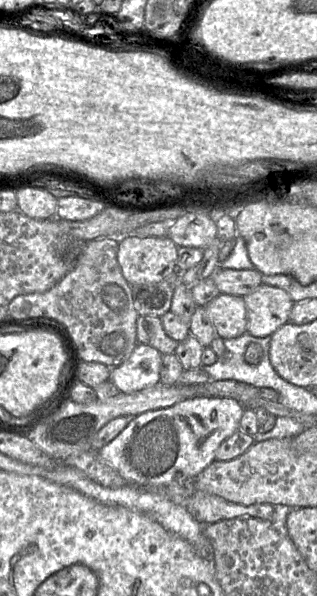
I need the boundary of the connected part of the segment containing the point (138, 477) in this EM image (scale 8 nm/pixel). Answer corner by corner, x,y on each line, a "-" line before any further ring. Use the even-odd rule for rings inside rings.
194,397
171,407
144,412
98,452
129,483
153,487
190,482
216,458
223,441
239,429
245,407
235,399

